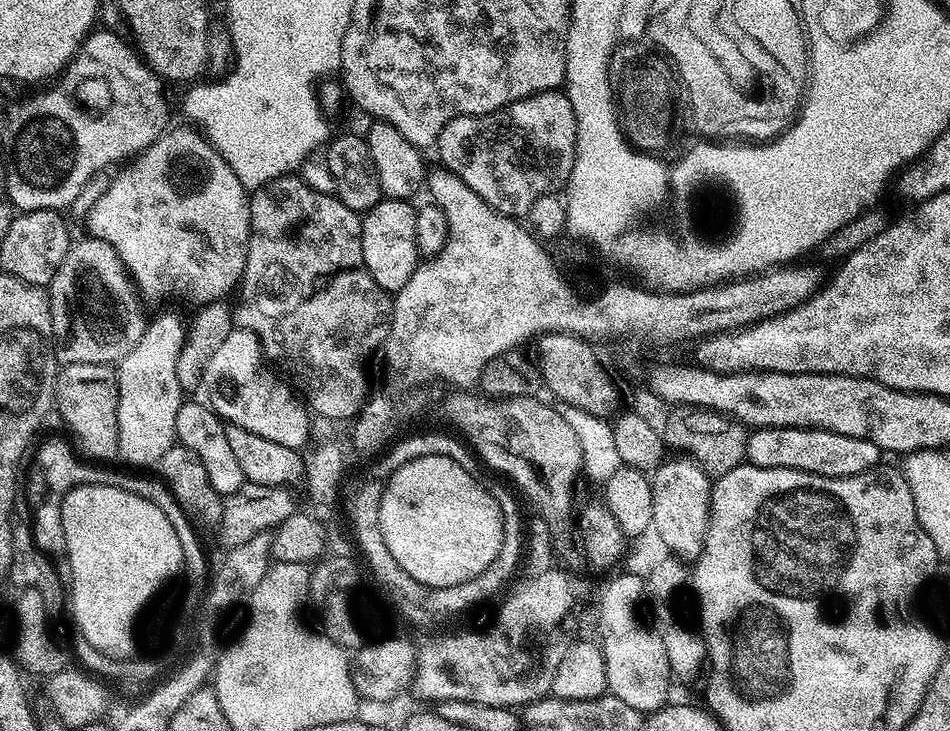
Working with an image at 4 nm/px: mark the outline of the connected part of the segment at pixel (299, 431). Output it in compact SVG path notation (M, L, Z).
M233 327L232 333L220 341L218 350L214 350L210 362L206 362L204 367L202 388L208 391L207 403L221 420L237 424L258 438L300 450L310 437L309 409L302 403L301 397L266 363L260 339L252 332Z

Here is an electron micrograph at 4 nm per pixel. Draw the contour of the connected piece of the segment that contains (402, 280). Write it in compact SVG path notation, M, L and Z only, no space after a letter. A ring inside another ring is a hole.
M381 199L379 204L363 213L362 226L362 258L364 269L387 292L397 293L410 282L418 263L418 253L414 242L414 218L416 208L406 200Z

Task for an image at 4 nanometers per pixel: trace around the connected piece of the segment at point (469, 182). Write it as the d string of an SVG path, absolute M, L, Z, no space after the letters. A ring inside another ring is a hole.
M563 91L539 92L533 96L528 96L524 100L508 104L504 108L497 110L497 112L491 112L485 116L459 116L458 118L454 118L442 130L440 137L436 139L434 148L435 151L440 151L439 163L443 167L448 168L458 178L462 178L462 182L466 182L466 186L470 186L470 190L474 190L474 194L478 194L478 198L482 198L491 208L498 210L503 216L524 218L527 217L530 206L534 206L534 202L538 202L538 198L559 193L568 183L572 167L574 166L574 158L576 157L574 106L570 106L568 97L564 95Z

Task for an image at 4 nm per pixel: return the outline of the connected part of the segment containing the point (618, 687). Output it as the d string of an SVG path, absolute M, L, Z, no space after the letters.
M626 627L622 631L599 631L598 643L606 662L608 692L622 698L626 706L634 706L642 714L651 714L669 703L668 687L674 684L666 650L655 631Z

